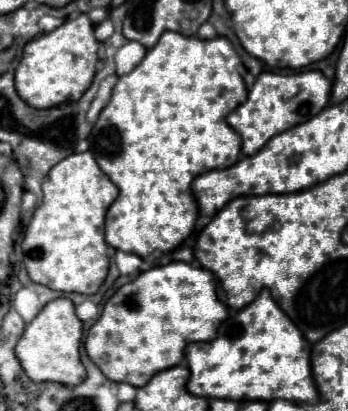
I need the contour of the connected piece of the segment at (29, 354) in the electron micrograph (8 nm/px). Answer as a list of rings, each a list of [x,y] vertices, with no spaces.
[[[56,298],[48,302],[42,312],[26,326],[22,338],[16,346],[16,356],[34,382],[60,382],[60,384],[80,384],[86,378],[86,370],[80,362],[80,342],[82,342],[82,322],[76,316],[76,308],[68,298]]]

